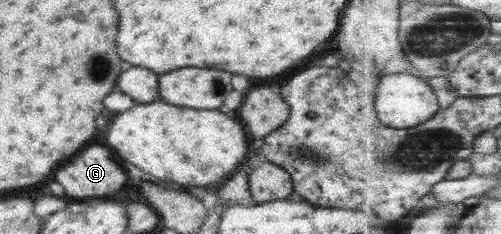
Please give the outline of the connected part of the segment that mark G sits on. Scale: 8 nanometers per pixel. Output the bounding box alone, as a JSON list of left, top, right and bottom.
[54,145,124,197]

